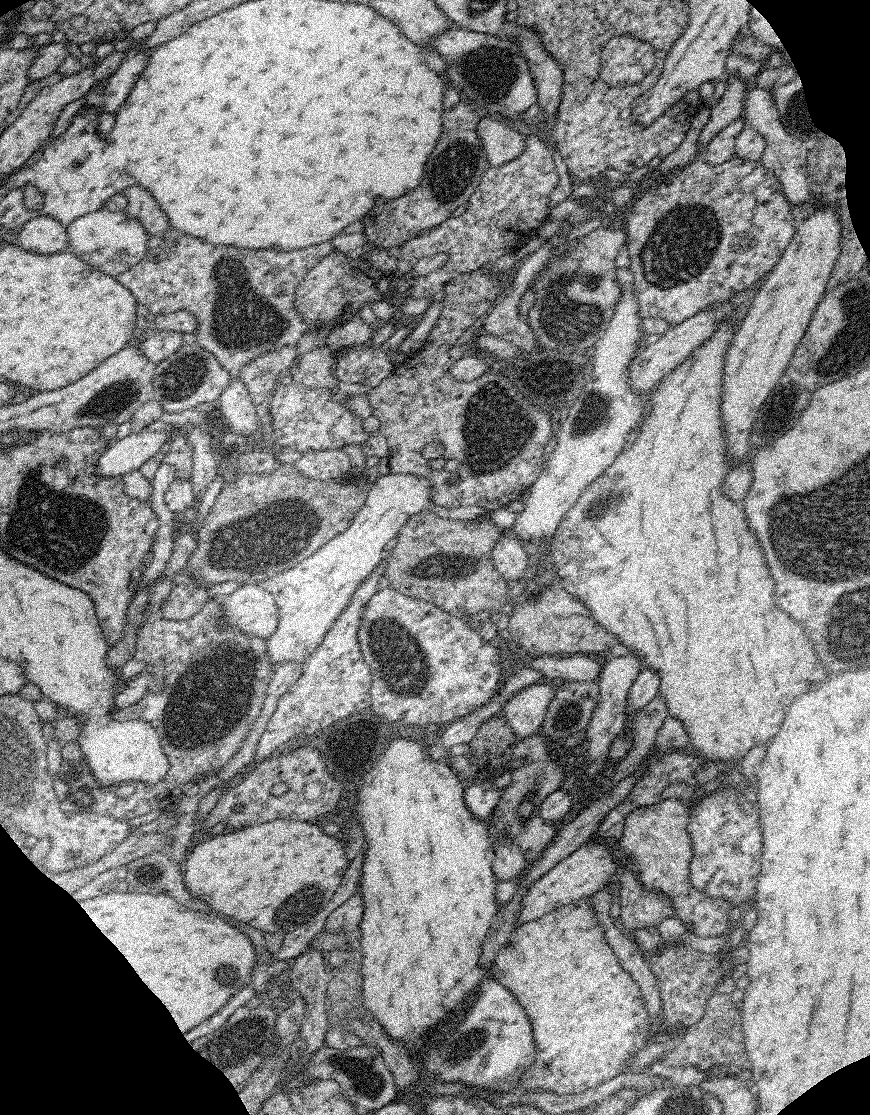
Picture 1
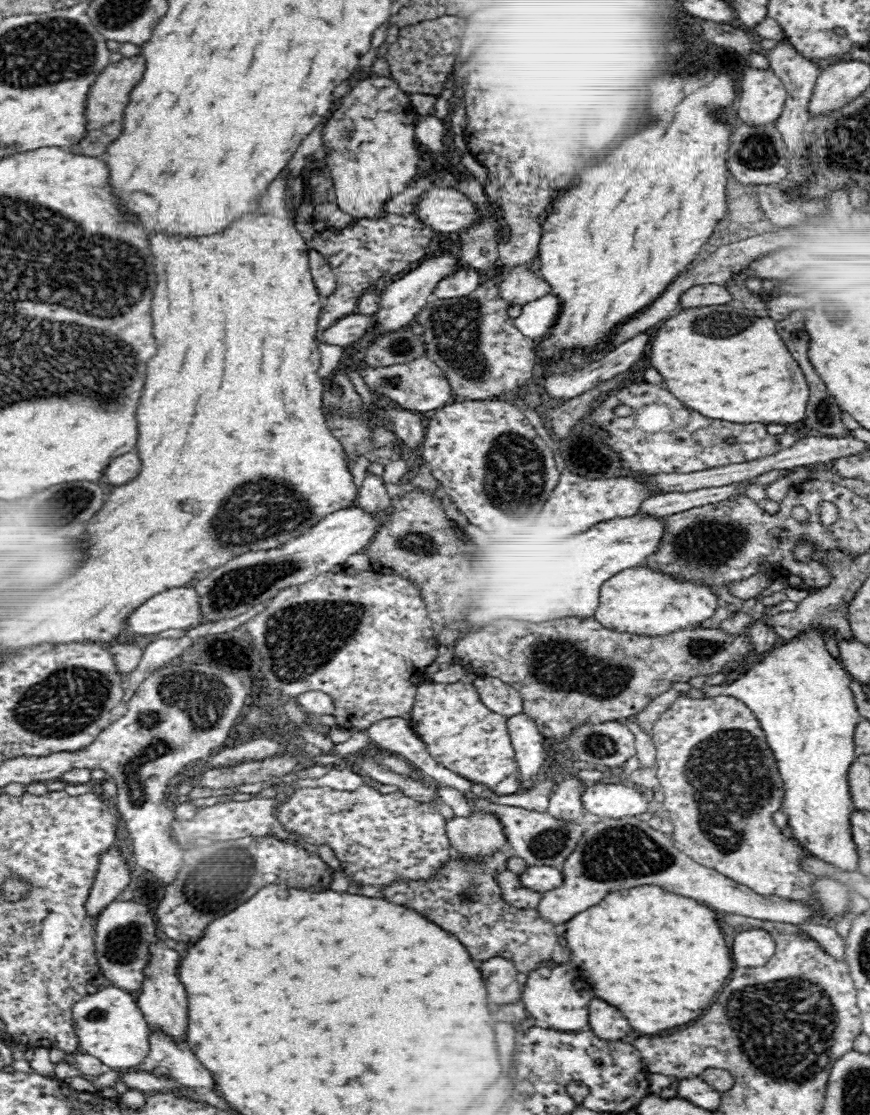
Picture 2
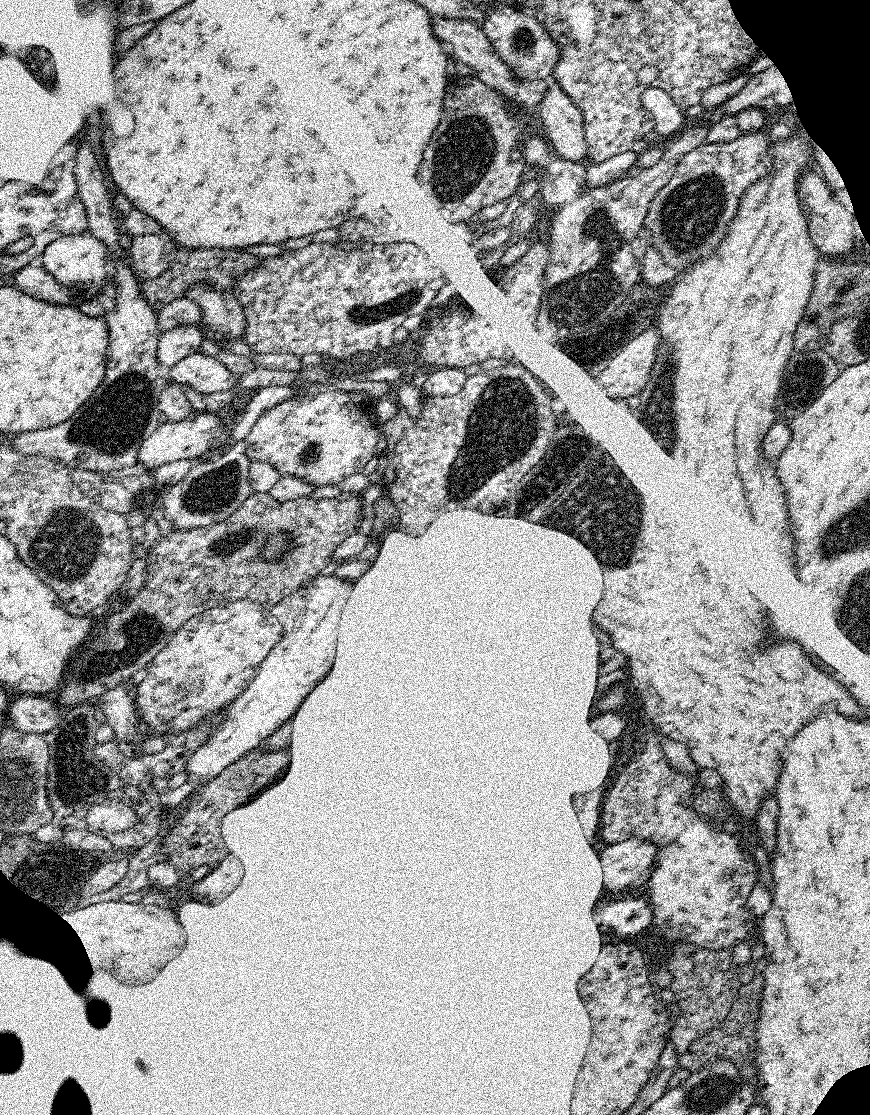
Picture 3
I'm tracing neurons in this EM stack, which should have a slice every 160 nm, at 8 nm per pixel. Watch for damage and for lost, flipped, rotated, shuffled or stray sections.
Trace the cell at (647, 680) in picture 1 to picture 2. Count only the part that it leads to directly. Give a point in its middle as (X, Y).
(348, 331)

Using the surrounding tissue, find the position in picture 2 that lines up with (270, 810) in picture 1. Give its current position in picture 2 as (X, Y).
(705, 424)

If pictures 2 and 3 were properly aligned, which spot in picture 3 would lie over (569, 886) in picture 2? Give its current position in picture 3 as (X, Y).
(133, 365)

